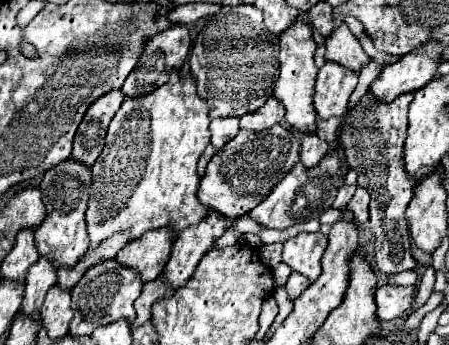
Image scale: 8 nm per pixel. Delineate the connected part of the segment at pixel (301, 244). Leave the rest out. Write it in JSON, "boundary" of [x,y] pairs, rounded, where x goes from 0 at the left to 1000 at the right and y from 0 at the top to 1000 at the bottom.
{"boundary":[[[668,672],[664,684],[633,701],[628,759],[637,759],[655,788],[668,788],[690,806],[690,817],[699,817],[717,788],[717,742],[726,713],[731,690],[717,672]]]}

